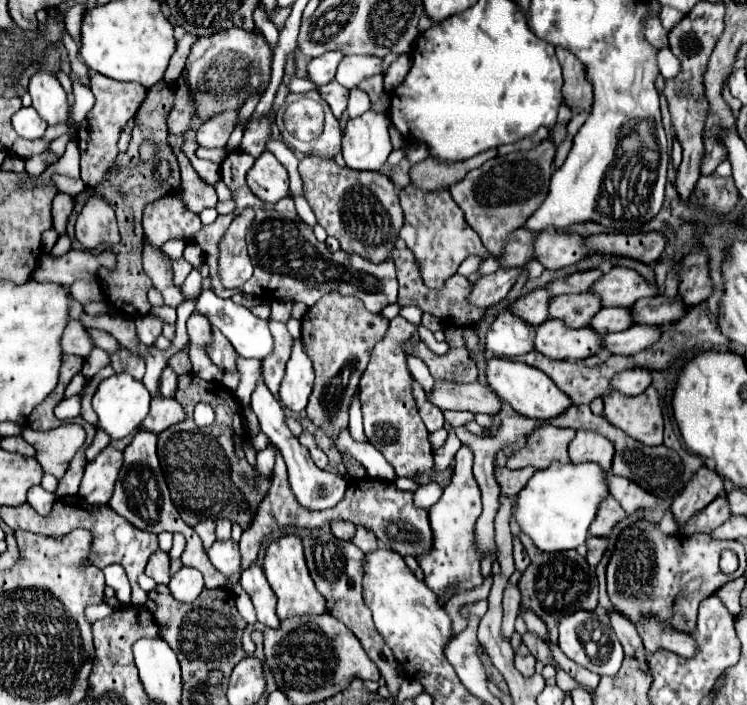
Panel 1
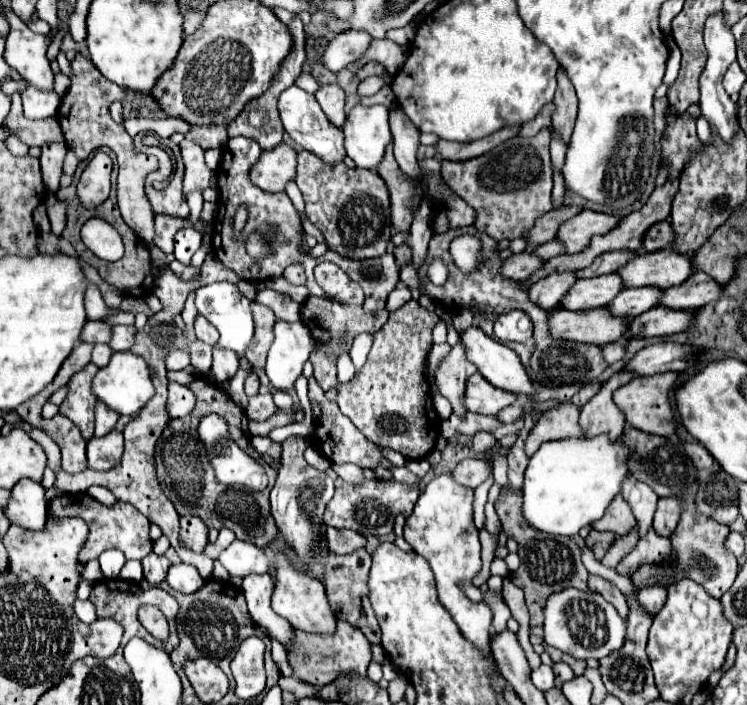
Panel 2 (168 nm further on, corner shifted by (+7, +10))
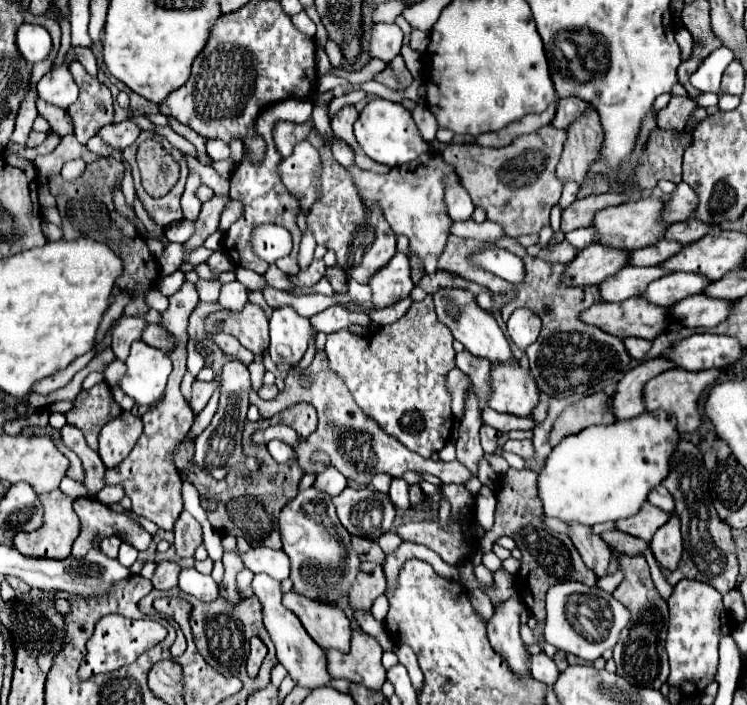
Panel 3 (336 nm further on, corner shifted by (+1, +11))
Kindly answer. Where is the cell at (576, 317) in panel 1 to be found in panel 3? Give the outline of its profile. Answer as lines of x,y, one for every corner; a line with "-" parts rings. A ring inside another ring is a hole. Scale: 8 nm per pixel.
627,265
619,271
619,275
609,277
605,283
599,285
601,301
625,301
629,297
641,295
647,285
663,275
669,275
669,269
663,267
635,267

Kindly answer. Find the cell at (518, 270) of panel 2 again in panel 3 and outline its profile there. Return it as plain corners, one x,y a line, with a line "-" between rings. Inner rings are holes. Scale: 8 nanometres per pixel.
563,241
563,243
555,245
555,247
549,247
547,251
541,251
541,253
539,253
539,257
541,257
541,259
545,259
545,261
569,263
569,261
573,261
573,259
577,257
577,253
579,253
579,249
571,247
571,243
567,243
567,241

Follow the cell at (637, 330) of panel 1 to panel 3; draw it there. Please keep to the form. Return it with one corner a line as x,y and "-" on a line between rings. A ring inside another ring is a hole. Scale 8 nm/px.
691,295
671,307
671,315
685,323
685,327
715,327
729,317
731,301
713,299
707,295

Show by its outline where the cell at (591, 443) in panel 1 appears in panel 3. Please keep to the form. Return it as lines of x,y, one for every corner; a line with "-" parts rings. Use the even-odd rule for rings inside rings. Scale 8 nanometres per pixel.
657,357
643,361
641,365
633,367
617,385
617,393
613,395
613,413
617,419
629,419
645,413
645,401
643,401
643,389
645,383
653,377
657,377
663,371
673,369
675,363
667,357

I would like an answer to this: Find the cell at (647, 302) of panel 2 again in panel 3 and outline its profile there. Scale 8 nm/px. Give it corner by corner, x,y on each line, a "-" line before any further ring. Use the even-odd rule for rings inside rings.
671,273
651,283
645,291
645,299
661,307
673,307
683,297
703,293
707,285
711,285
711,279
701,273

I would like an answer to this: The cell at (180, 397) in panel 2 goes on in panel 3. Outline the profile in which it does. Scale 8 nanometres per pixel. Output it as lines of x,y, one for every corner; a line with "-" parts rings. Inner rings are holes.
195,381
193,383
193,397
191,397
191,409
193,409
193,413
203,411
203,407
207,405
207,401
215,393
215,389
217,389
217,383
215,381
209,381
209,383

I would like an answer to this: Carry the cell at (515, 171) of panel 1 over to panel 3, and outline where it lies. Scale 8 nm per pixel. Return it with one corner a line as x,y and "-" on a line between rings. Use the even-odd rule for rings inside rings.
545,125
535,133
521,135
507,147
489,149
475,143
449,145
443,151
443,159
455,167
463,187
467,189
475,207
485,209
487,219
507,221
503,225
509,237
521,237
529,233
539,233
541,227
549,225
549,213
559,203
561,181
555,177
555,165
559,163
565,143
565,129
555,129

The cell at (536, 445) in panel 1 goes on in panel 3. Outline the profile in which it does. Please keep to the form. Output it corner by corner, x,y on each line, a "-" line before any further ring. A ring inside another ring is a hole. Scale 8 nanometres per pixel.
605,393
589,395
573,405
569,405
561,417
555,421
555,427
549,435
549,445
555,447
561,439
575,435
591,425
613,423
615,415
611,411
611,397

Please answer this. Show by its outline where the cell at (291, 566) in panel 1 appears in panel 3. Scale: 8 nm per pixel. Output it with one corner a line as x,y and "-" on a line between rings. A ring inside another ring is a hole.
295,591
283,595
283,605
299,617
305,631
319,647
349,653
351,621
339,607
311,601

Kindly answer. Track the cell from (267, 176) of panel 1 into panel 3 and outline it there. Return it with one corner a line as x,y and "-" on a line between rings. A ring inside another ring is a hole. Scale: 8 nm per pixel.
309,141
297,143
293,155
281,161
281,181
287,187
287,191
299,201
301,209
311,209
319,199
319,171
321,171
319,151

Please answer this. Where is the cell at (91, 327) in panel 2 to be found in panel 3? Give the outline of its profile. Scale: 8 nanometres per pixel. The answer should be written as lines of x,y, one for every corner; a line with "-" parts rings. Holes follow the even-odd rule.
121,317
121,321
113,327
113,343
111,349
119,361
125,361
131,349
131,343
141,337
143,329
147,327
145,319
139,317

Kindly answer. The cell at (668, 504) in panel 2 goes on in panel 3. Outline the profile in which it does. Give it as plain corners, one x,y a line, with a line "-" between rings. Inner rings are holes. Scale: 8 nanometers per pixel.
669,521
669,525
663,525
653,541
651,541
651,551
659,563
661,569
675,571
681,561
683,553
683,541
681,541
681,531
679,531
679,521

